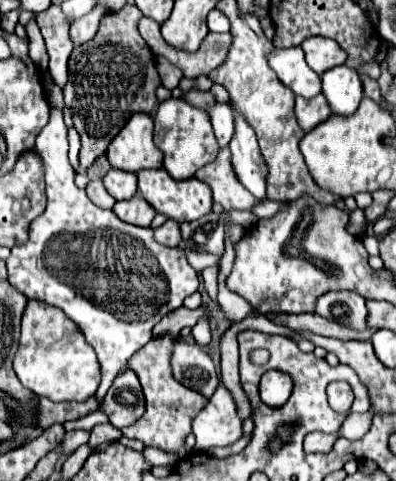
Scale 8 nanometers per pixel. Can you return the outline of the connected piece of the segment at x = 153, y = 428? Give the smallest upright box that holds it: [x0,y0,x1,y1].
[121,336,208,458]

